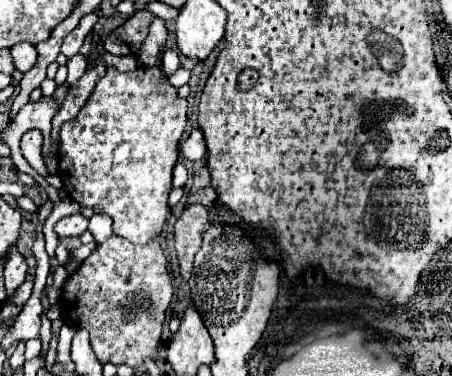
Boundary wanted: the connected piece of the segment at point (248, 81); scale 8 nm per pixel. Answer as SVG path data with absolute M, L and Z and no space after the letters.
M247 68L238 76L238 87L242 90L251 88L258 80L259 74L256 70Z

